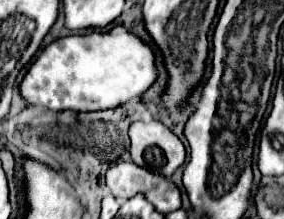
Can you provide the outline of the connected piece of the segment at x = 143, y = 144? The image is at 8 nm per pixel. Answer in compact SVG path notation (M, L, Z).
M136 121L130 125L128 135L130 155L136 165L162 177L172 177L172 173L184 163L186 151L182 141L160 121Z

